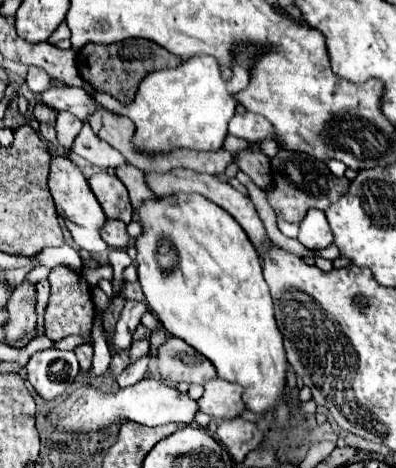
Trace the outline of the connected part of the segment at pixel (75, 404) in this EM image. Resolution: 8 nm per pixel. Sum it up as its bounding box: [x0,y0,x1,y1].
[47,379,199,433]

